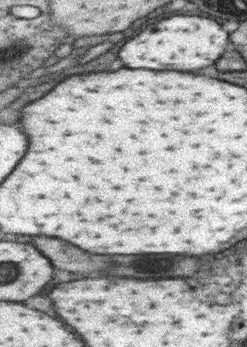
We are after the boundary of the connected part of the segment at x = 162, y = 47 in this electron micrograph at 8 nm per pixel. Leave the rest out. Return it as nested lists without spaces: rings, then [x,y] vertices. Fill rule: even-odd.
[[[173,16],[167,20],[161,20],[159,24],[151,24],[147,30],[143,30],[139,36],[135,36],[131,42],[127,42],[119,56],[125,62],[127,68],[149,68],[149,70],[201,70],[215,60],[223,56],[227,50],[231,38],[229,32],[223,30],[223,26],[213,18],[201,18],[201,16]]]

